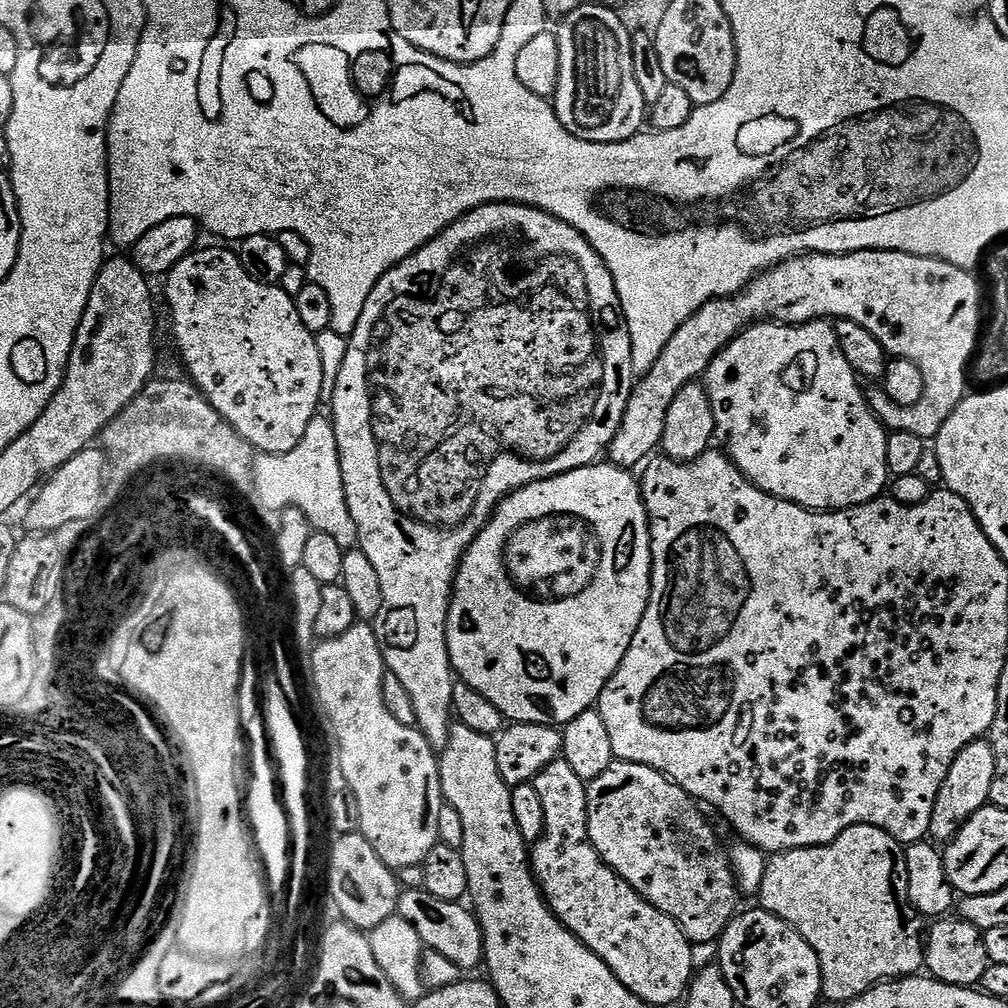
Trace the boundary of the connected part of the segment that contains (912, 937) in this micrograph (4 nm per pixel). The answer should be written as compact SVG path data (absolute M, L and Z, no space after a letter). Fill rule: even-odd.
M859 824L847 828L841 836L834 838L834 842L817 848L778 852L765 863L758 893L759 907L794 926L798 934L810 942L822 966L822 996L825 1001L833 1000L844 1006L875 984L898 980L902 976L915 976L924 968L926 940L922 933L925 921L910 902L904 850L905 845L882 829Z

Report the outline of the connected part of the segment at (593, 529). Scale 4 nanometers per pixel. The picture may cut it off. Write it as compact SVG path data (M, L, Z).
M593 462L584 468L552 476L549 480L527 484L504 498L488 519L488 525L464 551L460 568L456 571L456 582L452 586L452 601L446 622L446 646L453 673L463 683L474 686L478 694L490 698L490 702L502 710L505 721L553 726L570 723L578 718L578 714L599 701L602 690L618 670L622 658L626 658L626 650L630 650L630 642L642 622L642 614L646 614L648 592L652 589L652 539L648 529L648 511L640 492L640 480L632 475L629 469L620 468L617 464Z

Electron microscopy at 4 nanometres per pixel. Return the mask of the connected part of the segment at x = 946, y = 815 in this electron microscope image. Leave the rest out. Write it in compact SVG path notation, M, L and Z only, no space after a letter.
M987 739L970 742L954 758L942 786L938 790L938 798L934 802L934 814L930 814L930 830L928 836L936 842L953 840L962 830L971 816L978 810L989 807L994 786L994 750Z

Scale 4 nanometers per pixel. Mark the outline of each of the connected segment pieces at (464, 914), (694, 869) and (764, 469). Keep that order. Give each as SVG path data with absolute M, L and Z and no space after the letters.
M405 888L401 891L396 910L403 920L410 922L410 926L418 930L418 938L424 943L425 949L437 951L456 963L460 969L469 970L484 964L484 935L480 921L464 906L460 902L434 898L434 894L425 892L423 888Z
M616 760L610 770L598 774L588 784L588 840L642 898L658 906L664 914L670 914L696 946L719 941L732 917L737 915L736 903L742 899L729 853L726 848L724 852L711 822L700 811L701 805L682 786L645 764Z
M827 319L810 320L807 324L778 324L775 322L757 322L744 329L735 340L717 354L706 373L706 387L710 406L714 410L716 423L715 439L719 447L726 450L736 469L757 488L776 496L780 500L788 500L803 508L811 508L813 512L839 512L842 508L853 508L877 499L880 492L889 487L890 477L886 466L886 438L888 432L883 420L879 420L870 407L869 397L864 396L862 381L855 370L846 362L846 354L842 354L842 346L838 342L835 327Z

